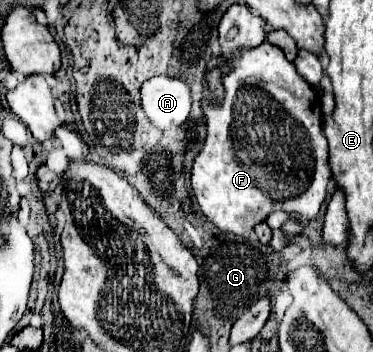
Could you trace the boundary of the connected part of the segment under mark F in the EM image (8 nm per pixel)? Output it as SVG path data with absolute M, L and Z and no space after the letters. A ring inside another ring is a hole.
M267 41L251 51L243 51L235 59L235 67L223 77L225 95L215 103L215 95L207 87L207 71L215 67L219 55L211 57L203 75L203 97L201 109L205 117L205 143L193 159L191 167L191 189L201 207L201 213L221 231L229 231L241 237L249 237L253 227L271 211L289 211L315 219L325 199L325 189L331 183L331 171L327 163L327 139L323 135L323 113L321 101L313 87L297 75L295 65L285 59L279 47Z

